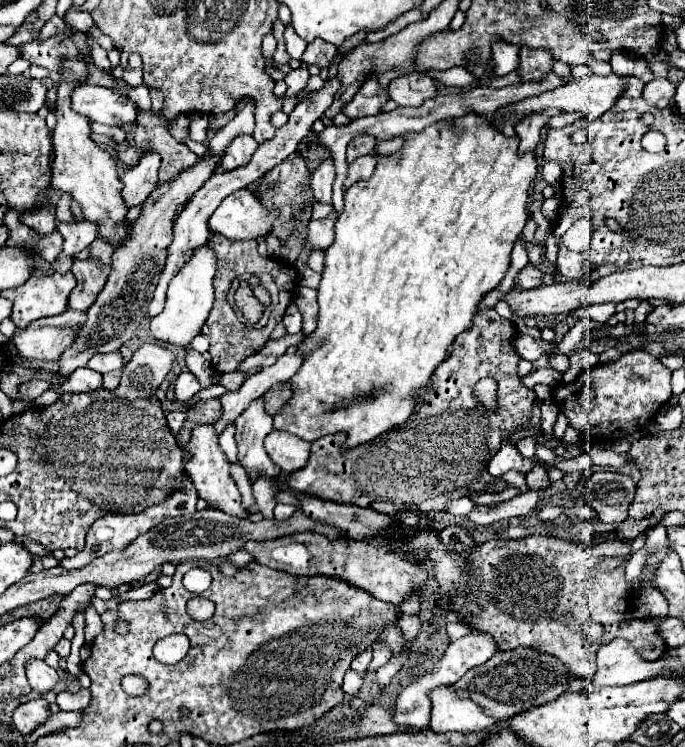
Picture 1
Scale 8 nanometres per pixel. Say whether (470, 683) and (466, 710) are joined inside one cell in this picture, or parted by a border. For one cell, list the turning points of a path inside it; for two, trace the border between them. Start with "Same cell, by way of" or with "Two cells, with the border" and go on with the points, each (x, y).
Two cells, with the border (453, 684), (455, 692), (462, 699), (471, 699), (482, 707), (486, 715), (499, 722)

